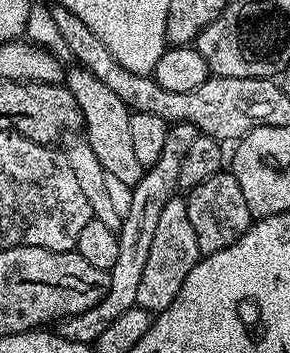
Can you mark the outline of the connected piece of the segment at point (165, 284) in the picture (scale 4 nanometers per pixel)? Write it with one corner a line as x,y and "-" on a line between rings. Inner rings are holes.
176,195
165,203
157,222
157,231
153,234
153,244
149,251
149,260
145,262
145,272
141,274
141,284
137,287
136,306
148,309
151,314
165,311
173,299
177,299
177,291
181,291
181,283
185,283
185,275
193,271
201,254
197,247
197,235
193,235
193,227
189,224
189,207
182,196

